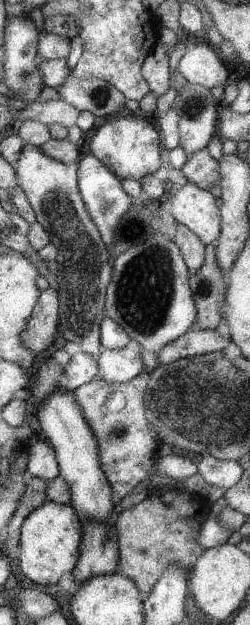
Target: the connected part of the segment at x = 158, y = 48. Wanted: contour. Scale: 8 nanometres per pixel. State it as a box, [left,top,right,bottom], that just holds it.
[141,45,169,97]

